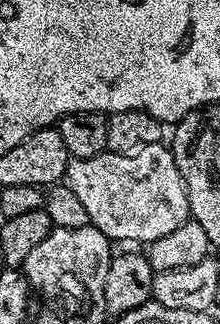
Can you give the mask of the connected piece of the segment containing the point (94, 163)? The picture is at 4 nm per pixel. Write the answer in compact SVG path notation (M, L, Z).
M166 144L149 146L133 156L107 152L91 158L71 158L64 182L84 203L90 225L111 240L149 244L191 221L188 192L180 168L176 168L174 151Z

